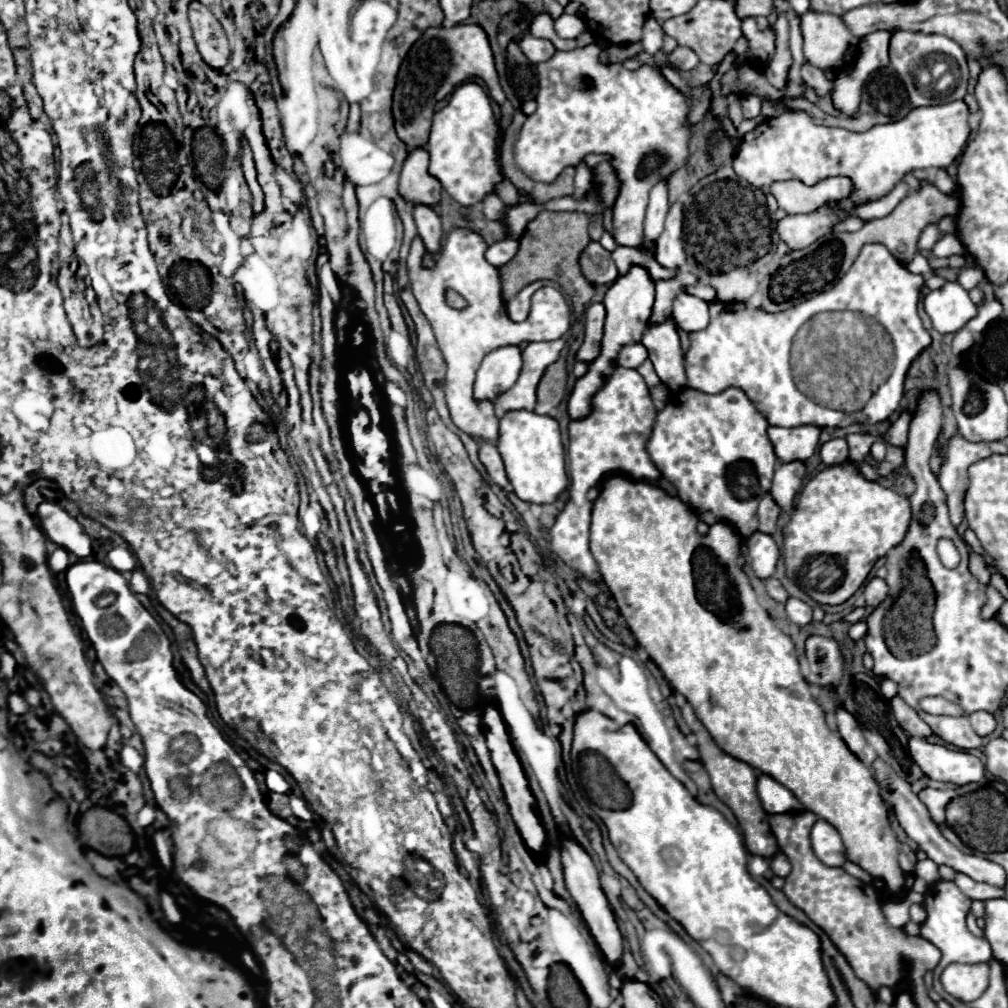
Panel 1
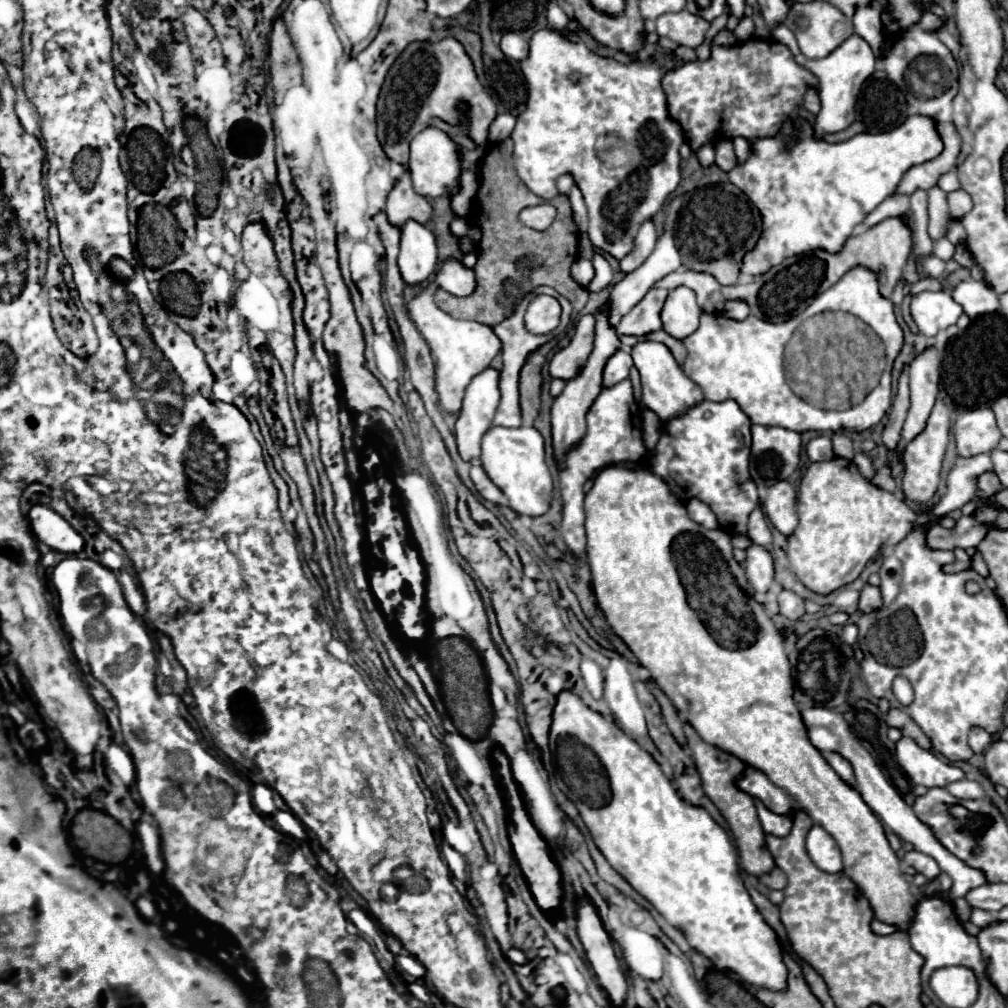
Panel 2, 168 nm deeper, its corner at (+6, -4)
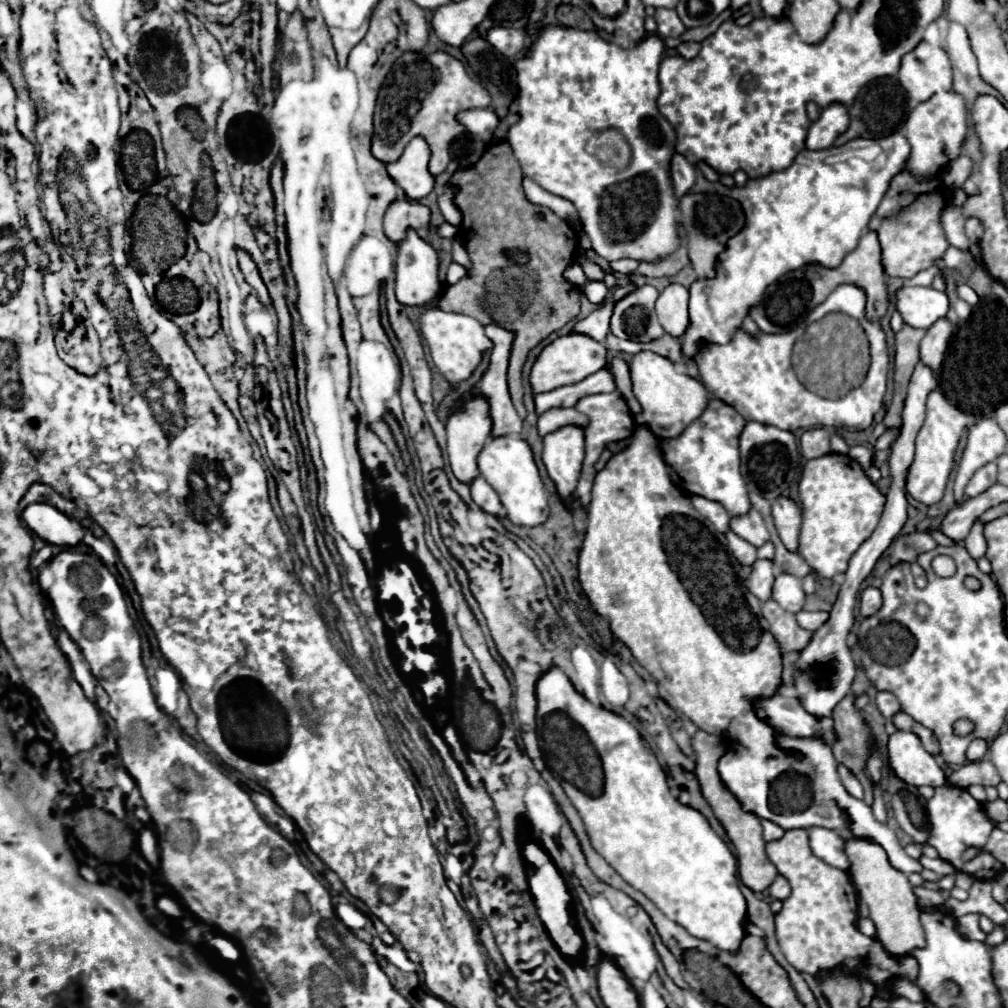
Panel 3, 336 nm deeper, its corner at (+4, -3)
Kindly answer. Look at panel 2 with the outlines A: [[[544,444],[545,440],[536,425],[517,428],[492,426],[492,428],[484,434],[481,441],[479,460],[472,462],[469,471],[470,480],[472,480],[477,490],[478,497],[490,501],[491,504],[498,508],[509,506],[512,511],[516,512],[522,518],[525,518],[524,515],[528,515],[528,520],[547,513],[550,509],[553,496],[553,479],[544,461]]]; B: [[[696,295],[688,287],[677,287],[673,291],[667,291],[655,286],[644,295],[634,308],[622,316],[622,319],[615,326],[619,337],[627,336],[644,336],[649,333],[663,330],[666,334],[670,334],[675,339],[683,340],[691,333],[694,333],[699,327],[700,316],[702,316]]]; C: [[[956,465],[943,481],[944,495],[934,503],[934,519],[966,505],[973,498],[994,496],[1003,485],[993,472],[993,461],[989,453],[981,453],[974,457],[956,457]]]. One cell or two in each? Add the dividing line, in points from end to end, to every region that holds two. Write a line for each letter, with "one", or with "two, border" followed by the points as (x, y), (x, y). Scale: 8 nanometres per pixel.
A: two, border (479, 460), (485, 474), (505, 496), (508, 505)
B: two, border (669, 291), (663, 300), (659, 312), (663, 329)
C: two, border (992, 471), (987, 470), (977, 479), (976, 496)

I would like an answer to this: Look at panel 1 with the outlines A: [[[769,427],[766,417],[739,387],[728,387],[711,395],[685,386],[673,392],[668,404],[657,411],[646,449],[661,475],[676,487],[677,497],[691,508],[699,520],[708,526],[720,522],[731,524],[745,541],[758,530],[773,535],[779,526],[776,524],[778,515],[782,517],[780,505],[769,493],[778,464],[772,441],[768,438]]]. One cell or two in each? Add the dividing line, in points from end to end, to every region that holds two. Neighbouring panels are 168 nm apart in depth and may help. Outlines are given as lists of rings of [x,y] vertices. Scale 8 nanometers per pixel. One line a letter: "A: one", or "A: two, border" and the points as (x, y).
A: two, border (768, 492), (760, 498), (756, 510), (758, 529)

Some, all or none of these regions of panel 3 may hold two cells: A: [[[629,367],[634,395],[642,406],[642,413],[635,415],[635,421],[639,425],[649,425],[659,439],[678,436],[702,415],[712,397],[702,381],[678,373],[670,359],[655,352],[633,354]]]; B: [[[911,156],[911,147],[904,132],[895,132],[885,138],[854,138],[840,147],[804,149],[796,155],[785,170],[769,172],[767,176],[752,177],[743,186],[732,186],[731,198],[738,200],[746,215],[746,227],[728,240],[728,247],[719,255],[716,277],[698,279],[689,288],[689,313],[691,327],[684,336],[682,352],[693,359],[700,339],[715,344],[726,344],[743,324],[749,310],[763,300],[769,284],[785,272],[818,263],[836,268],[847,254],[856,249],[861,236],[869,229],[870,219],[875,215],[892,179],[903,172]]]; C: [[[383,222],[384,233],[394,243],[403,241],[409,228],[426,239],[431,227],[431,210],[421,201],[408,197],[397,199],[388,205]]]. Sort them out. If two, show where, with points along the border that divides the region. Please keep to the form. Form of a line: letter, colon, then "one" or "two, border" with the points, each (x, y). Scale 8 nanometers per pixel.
A: one
B: one
C: one

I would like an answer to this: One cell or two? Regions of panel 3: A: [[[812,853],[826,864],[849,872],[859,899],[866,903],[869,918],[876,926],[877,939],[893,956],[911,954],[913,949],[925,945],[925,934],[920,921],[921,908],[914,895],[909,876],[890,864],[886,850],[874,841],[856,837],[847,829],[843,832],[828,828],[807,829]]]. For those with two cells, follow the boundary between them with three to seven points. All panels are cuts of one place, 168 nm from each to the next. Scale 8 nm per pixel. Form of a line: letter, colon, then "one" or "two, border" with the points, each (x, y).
A: two, border (842, 832), (843, 852), (849, 863), (847, 870)

